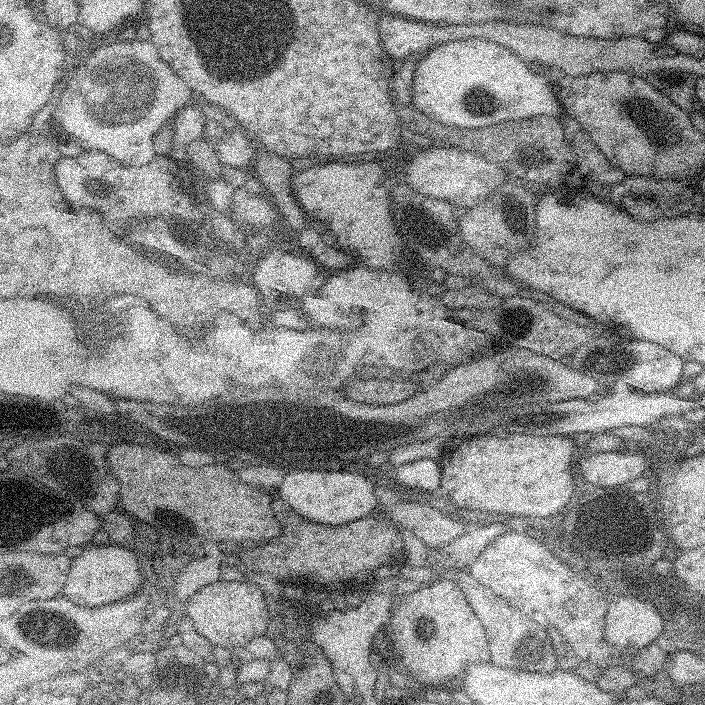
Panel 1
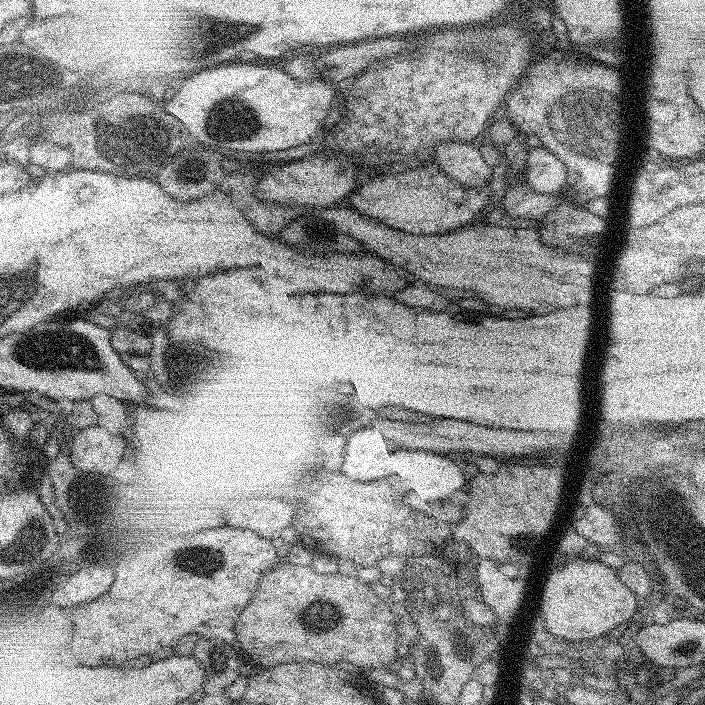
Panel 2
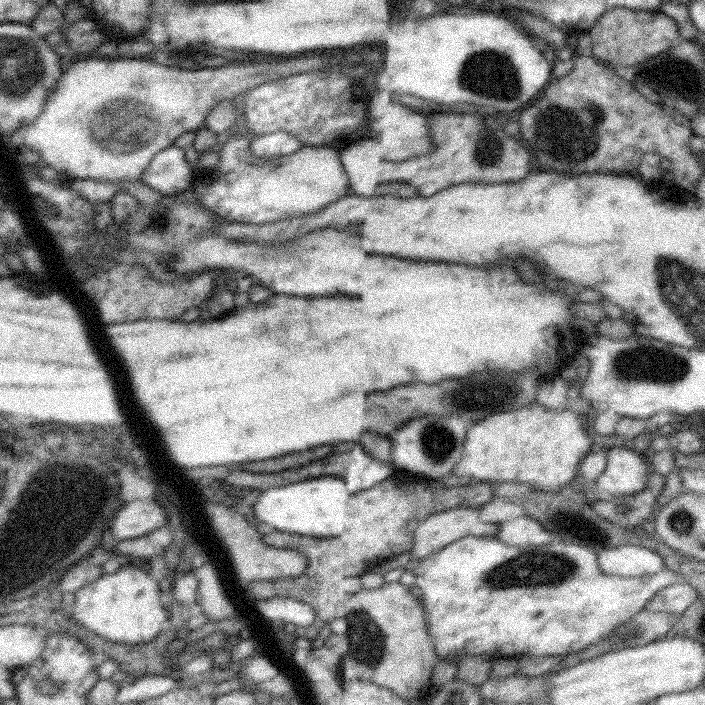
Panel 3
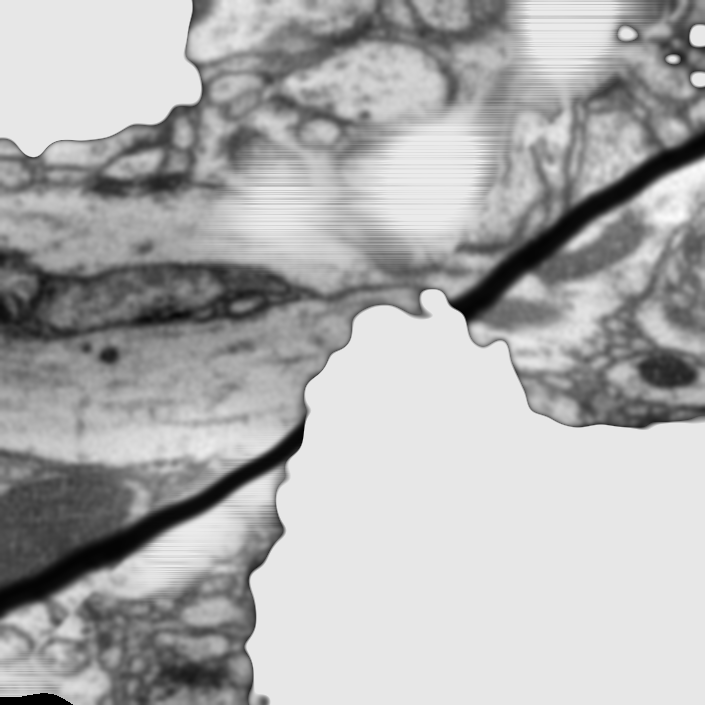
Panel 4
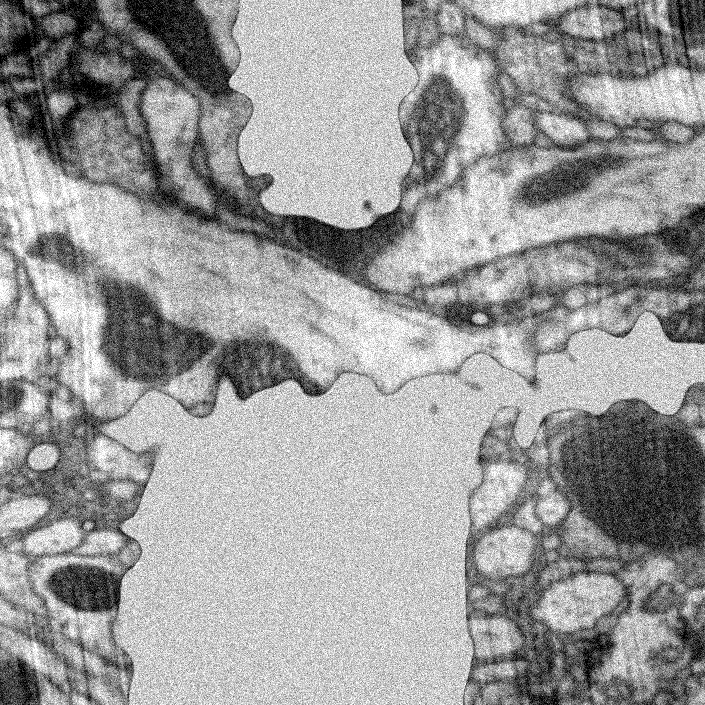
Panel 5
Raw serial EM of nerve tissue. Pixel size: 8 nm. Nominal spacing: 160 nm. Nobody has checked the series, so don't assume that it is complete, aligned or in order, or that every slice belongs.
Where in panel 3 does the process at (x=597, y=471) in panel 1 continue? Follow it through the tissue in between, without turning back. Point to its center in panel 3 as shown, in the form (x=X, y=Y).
(x=625, y=475)

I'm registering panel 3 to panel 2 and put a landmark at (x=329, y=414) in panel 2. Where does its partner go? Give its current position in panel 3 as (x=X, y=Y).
(x=379, y=417)

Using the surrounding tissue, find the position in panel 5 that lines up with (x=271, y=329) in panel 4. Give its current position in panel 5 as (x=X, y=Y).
(x=443, y=336)

